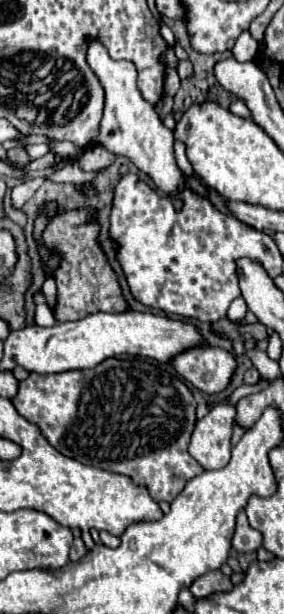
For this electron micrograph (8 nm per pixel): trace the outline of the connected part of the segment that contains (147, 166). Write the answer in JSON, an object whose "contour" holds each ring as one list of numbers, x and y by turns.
{"contour":[[87,40,87,64,97,74,101,86,105,91,103,117,100,122,99,135,95,144,104,147,113,154,127,156,139,170,149,174,159,190,169,194,175,200,175,206,181,202,175,198,179,186,185,182,181,170,177,168,175,154,173,154,173,132,163,126,161,118,157,116,155,108,141,96,137,88,137,70,127,60,113,60,107,48,97,40]]}

